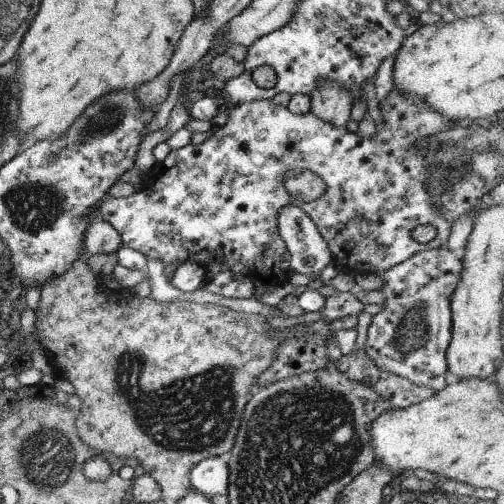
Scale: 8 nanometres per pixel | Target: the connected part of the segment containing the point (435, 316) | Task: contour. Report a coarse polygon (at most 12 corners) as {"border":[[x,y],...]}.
{"border":[[459,253],[413,254],[379,276],[365,354],[445,388]]}

